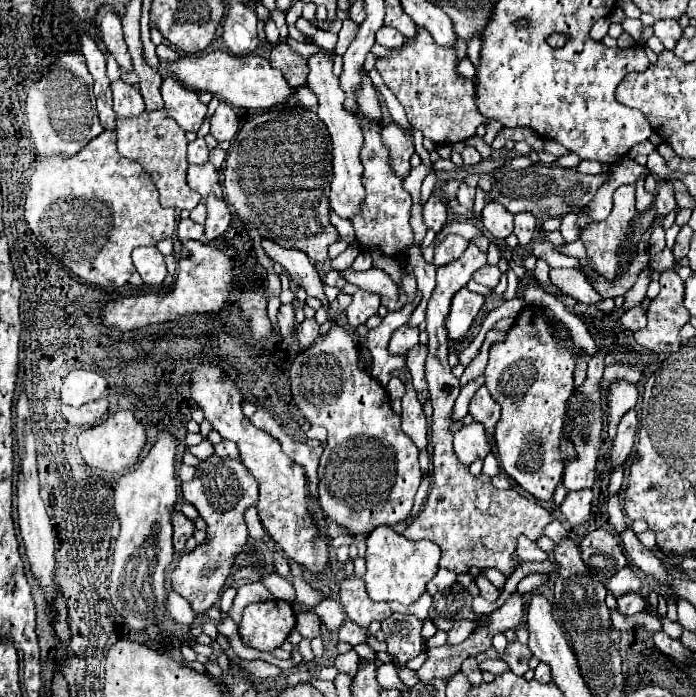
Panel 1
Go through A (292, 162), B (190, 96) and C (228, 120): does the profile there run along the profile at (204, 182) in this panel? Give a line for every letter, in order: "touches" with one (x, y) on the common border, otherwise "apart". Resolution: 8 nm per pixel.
A: touches (220, 184)
B: apart
C: apart

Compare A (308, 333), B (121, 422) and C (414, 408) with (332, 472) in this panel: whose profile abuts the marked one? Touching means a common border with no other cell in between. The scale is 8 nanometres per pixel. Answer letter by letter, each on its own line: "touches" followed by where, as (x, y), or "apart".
A: touches (314, 342)
B: apart
C: touches (407, 435)

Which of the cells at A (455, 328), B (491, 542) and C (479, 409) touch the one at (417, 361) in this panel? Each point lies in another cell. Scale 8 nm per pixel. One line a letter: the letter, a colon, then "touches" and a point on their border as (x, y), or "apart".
A: apart
B: touches (424, 369)
C: apart

